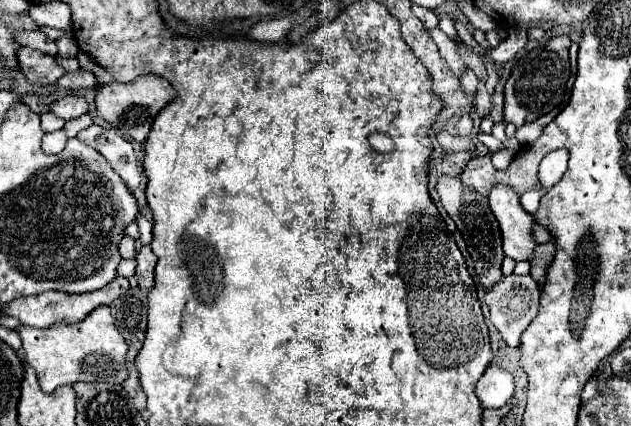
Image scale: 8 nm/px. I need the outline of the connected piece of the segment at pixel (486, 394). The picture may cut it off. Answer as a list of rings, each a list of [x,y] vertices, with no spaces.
[[[498,363],[488,365],[482,379],[476,383],[476,395],[484,409],[498,409],[508,403],[514,391],[512,373],[498,367]]]

